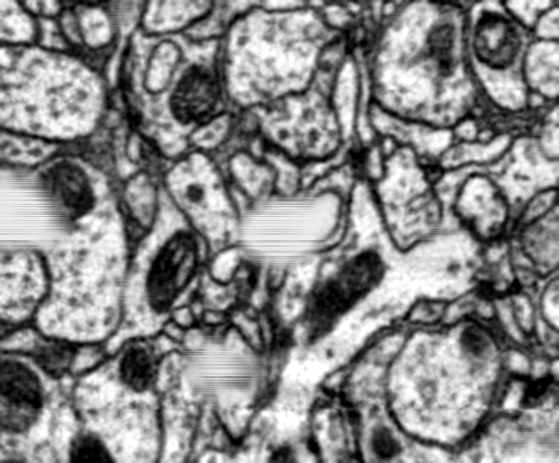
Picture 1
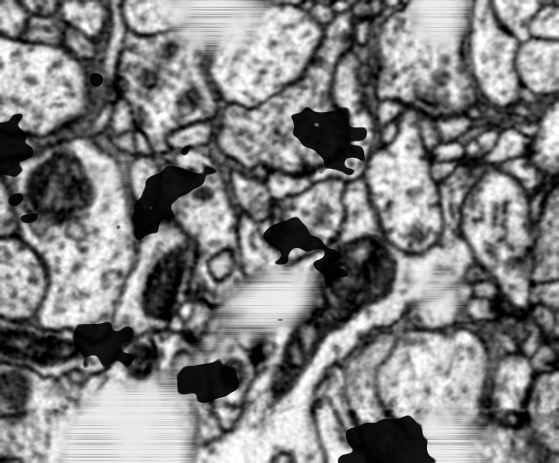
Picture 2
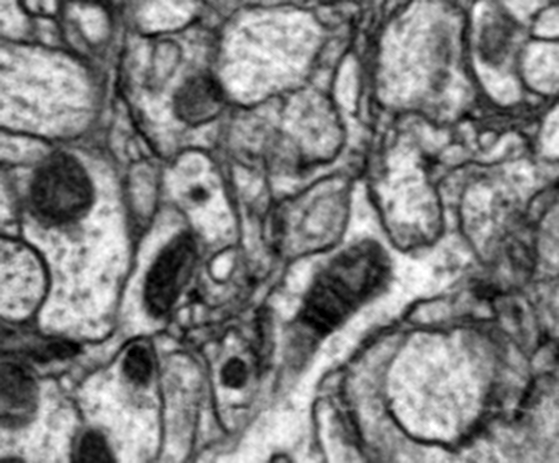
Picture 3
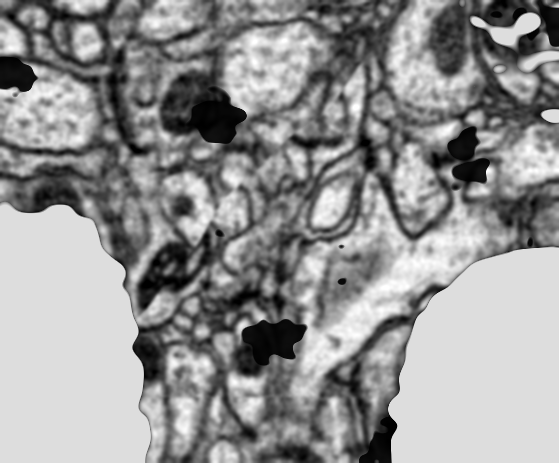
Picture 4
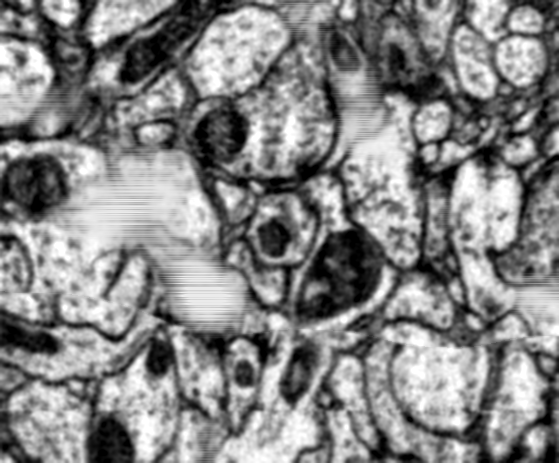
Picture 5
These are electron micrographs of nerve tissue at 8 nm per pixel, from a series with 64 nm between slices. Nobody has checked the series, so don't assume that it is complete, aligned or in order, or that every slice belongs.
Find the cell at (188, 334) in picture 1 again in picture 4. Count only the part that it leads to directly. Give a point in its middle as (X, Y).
(203, 331)

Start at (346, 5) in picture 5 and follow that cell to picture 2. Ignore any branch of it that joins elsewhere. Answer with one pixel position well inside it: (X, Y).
(362, 29)

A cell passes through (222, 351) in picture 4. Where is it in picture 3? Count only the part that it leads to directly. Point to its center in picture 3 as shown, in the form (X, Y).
(212, 349)

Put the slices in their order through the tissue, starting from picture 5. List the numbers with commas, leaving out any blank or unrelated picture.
5, 2, 3, 1, 4

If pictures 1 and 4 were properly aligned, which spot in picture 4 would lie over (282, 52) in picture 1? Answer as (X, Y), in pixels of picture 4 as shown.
(272, 64)

